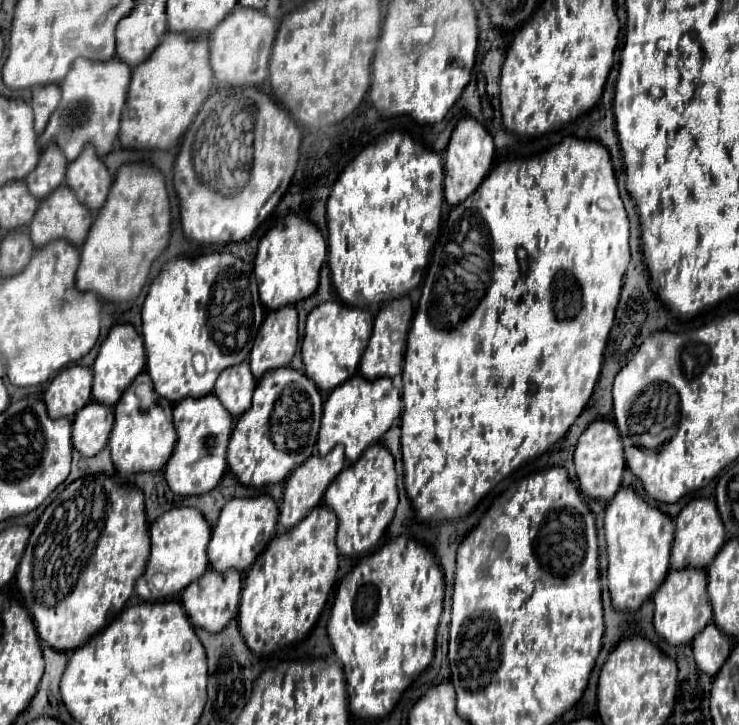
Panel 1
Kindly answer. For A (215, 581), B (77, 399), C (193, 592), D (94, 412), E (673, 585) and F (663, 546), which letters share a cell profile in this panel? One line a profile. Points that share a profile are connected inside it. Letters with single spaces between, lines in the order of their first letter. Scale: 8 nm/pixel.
A C
B
D
E
F

